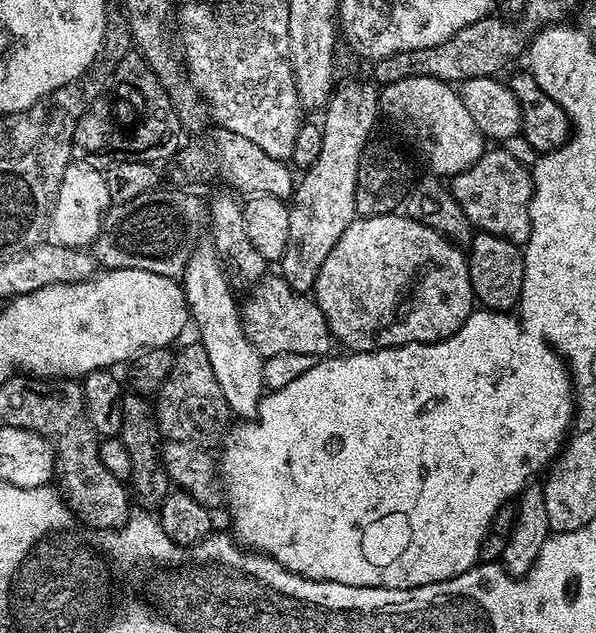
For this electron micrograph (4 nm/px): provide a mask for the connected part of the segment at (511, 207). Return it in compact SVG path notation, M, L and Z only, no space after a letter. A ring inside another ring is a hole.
M502 148L486 149L470 168L451 178L450 190L469 224L481 232L527 240L527 205L532 197L531 172Z

